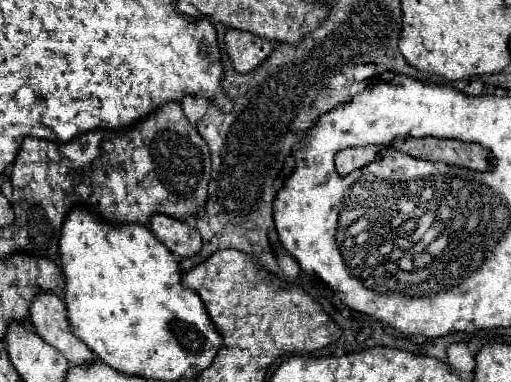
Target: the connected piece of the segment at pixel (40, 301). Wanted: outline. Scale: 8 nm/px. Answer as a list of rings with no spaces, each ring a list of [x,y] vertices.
[[[40,291],[34,295],[30,305],[30,323],[36,333],[56,347],[70,363],[80,365],[94,359],[94,353],[86,347],[86,343],[72,335],[66,319],[66,307],[56,293]]]

